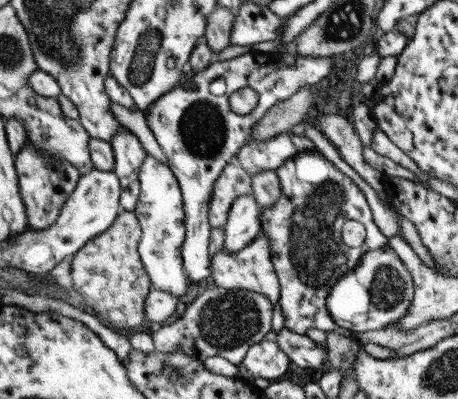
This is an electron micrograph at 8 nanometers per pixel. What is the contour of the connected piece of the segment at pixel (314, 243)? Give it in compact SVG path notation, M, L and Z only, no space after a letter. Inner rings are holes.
M317 149L299 152L275 170L281 195L275 205L260 209L260 233L270 241L269 256L280 283L284 327L306 335L309 329L322 329L353 337L329 315L326 301L337 280L360 263L369 251L384 249L388 237L374 222L372 211L361 188L328 161ZM345 222L362 224L366 238L360 247L349 247L341 237Z

